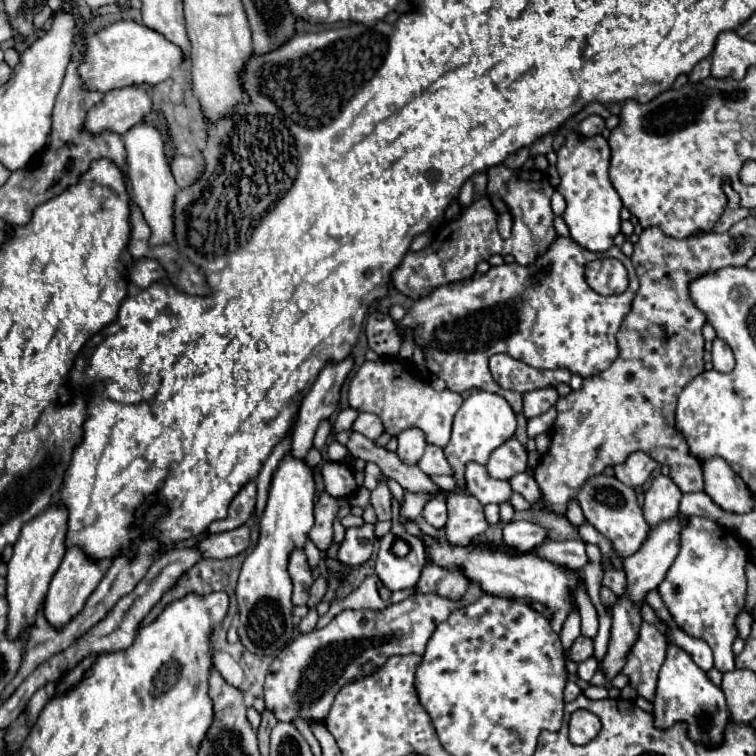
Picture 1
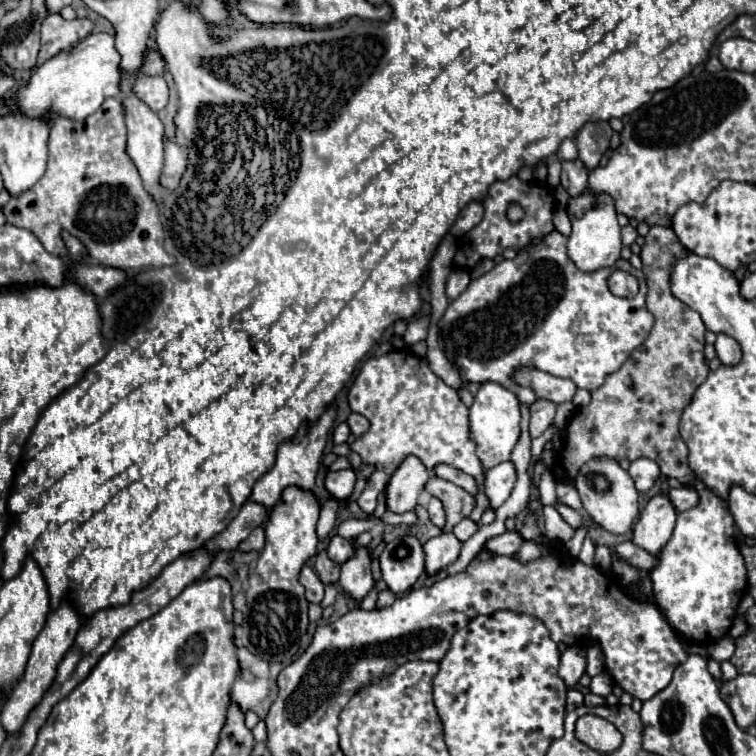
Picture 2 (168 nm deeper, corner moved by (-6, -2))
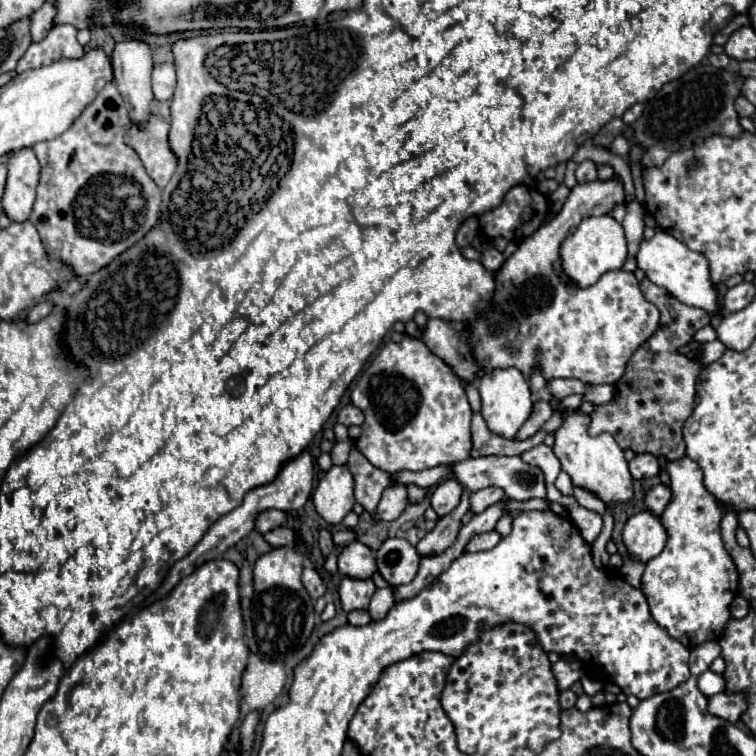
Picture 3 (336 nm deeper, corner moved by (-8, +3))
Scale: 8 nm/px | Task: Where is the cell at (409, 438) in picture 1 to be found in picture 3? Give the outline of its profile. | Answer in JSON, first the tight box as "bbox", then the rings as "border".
{"bbox":[376,484,408,520],"border":[[[394,484],[388,486],[382,494],[382,500],[376,508],[378,520],[396,520],[404,508],[408,506],[408,488],[406,484]]]}

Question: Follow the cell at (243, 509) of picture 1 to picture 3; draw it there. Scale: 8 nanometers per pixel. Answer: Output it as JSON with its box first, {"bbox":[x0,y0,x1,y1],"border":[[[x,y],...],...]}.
{"bbox":[254,510,286,534],"border":[[[264,510],[264,512],[258,514],[254,530],[258,530],[260,534],[266,534],[268,530],[280,526],[284,520],[286,520],[286,514],[284,512],[280,512],[280,510]]]}

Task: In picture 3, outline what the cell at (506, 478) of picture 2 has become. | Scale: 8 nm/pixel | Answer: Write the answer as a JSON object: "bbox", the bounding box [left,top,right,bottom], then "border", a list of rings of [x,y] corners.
{"bbox":[470,486,504,514],"border":[[[488,486],[484,490],[478,490],[476,494],[470,494],[470,504],[472,504],[472,510],[476,514],[486,510],[488,506],[500,502],[500,500],[504,500],[504,490],[496,488],[496,486]]]}

